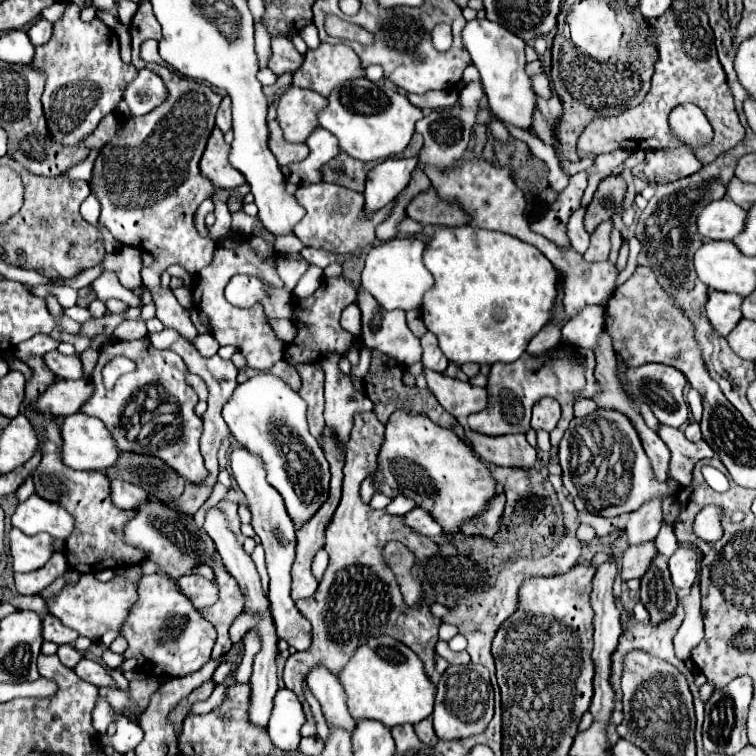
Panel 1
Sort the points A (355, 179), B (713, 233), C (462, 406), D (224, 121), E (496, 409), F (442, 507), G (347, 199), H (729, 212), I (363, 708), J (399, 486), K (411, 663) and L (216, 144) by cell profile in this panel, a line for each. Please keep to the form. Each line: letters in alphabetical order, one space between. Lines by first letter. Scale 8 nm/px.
A
B H
C
D
E
F J
G
I K
L

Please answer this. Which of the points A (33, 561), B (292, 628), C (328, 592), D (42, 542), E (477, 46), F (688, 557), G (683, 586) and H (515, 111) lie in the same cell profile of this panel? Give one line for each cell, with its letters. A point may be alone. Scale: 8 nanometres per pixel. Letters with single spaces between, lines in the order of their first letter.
A D
B
C
E H
F G

